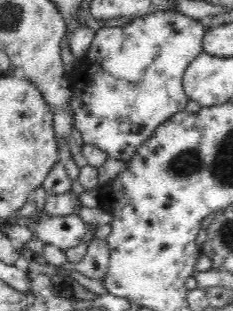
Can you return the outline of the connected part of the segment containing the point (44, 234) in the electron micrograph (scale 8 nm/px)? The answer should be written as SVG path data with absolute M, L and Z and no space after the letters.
M41 211L37 223L36 232L41 242L54 245L64 252L75 247L75 245L79 245L87 231L87 224L76 213L63 215L63 217L46 217L46 215L42 215Z

